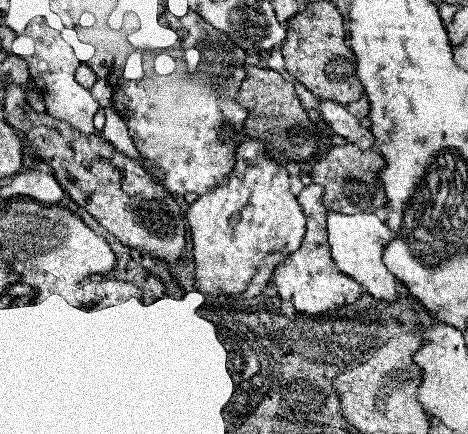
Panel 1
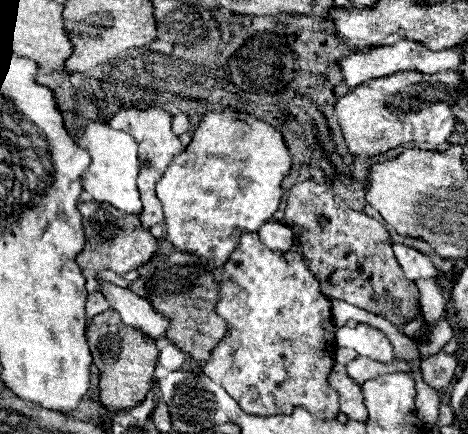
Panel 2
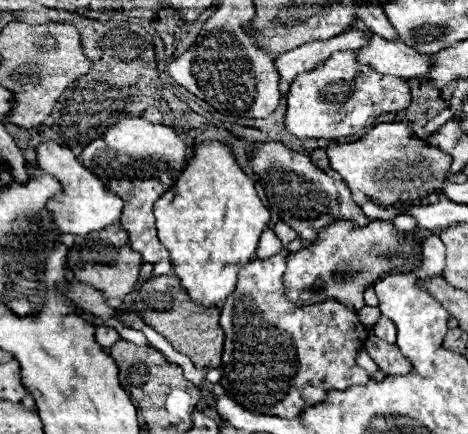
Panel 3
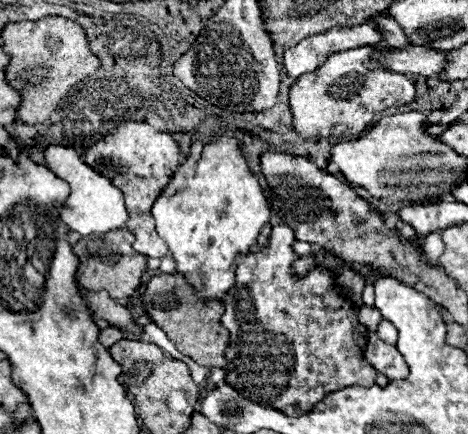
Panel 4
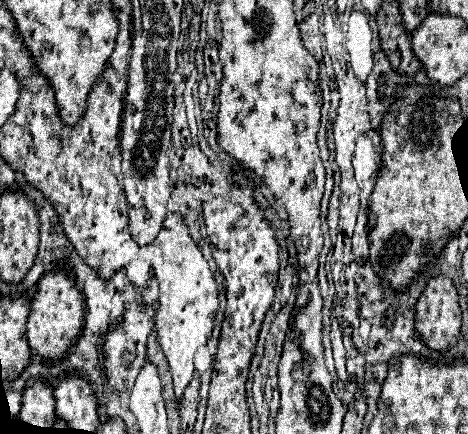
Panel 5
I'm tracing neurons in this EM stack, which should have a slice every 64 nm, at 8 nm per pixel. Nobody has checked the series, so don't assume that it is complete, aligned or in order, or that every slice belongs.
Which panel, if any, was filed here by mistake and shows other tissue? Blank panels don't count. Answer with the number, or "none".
5

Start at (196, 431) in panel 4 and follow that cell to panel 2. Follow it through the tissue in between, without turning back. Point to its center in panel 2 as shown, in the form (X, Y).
(163, 420)

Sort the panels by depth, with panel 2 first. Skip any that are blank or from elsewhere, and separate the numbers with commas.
2, 1, 4, 3

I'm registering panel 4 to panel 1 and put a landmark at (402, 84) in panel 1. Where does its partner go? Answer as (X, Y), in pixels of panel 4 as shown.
(73, 365)

